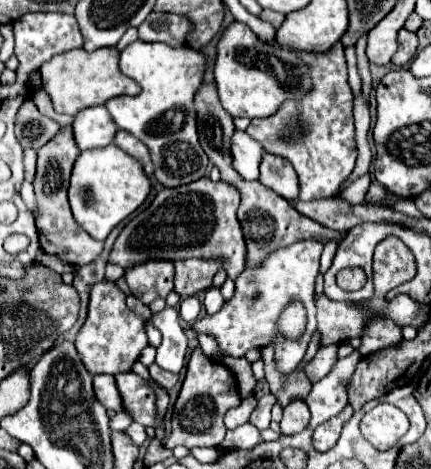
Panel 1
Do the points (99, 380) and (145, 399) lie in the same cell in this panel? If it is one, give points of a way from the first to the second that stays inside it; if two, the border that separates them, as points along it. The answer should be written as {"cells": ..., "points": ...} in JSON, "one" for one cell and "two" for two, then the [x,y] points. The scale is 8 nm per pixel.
{"cells":"two","points":[[115,376],[116,383],[118,389],[120,390],[120,395],[122,396],[122,401],[124,404],[123,410]]}

